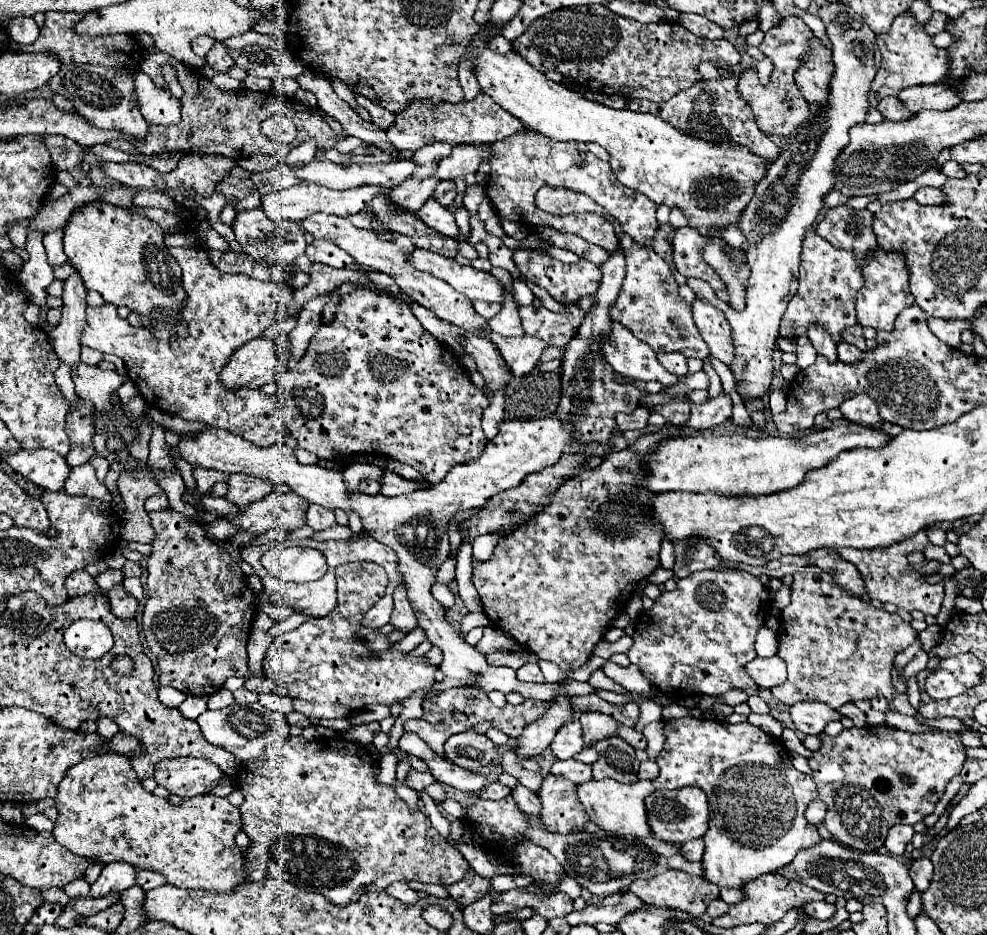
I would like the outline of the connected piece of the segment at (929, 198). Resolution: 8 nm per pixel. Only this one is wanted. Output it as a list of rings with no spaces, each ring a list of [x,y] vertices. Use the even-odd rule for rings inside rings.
[[[920,188],[916,194],[914,194],[916,202],[918,204],[924,204],[924,206],[936,206],[936,204],[946,204],[944,200],[944,194],[940,188]]]

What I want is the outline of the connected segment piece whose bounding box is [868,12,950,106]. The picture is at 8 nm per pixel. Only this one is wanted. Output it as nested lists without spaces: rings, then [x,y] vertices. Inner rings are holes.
[[[908,12],[896,16],[890,32],[878,35],[876,41],[882,55],[882,62],[878,74],[872,82],[870,94],[868,94],[870,106],[876,106],[886,96],[896,96],[904,88],[942,82],[950,72],[948,58],[946,58],[948,52],[942,50],[942,48],[932,46],[930,36],[924,32],[924,26],[920,22],[916,22],[914,16],[908,14]],[[896,38],[898,38],[898,44],[894,42]],[[884,40],[886,40],[886,44],[884,44]]]

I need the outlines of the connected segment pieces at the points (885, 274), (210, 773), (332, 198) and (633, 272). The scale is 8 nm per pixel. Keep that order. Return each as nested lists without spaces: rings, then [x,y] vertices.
[[[882,248],[874,250],[874,256],[868,258],[868,262],[862,266],[864,286],[856,294],[856,318],[858,324],[870,326],[874,330],[892,330],[896,316],[910,304],[914,304],[914,298],[910,294],[908,286],[908,270],[904,262],[902,252],[884,252]]]
[[[192,756],[162,760],[154,768],[154,780],[158,786],[180,798],[208,794],[222,780],[222,776],[222,770],[214,762]]]
[[[308,184],[308,186],[286,188],[270,196],[264,196],[262,210],[272,220],[292,220],[292,222],[302,222],[306,216],[312,216],[316,212],[334,214],[334,216],[352,216],[352,214],[362,212],[370,204],[370,200],[378,194],[388,194],[388,188],[360,186],[360,188],[348,188],[348,190],[330,190],[330,188],[320,188],[318,184]]]
[[[618,226],[616,236],[624,250],[626,258],[626,278],[620,290],[620,296],[616,300],[616,306],[610,310],[612,320],[624,322],[624,326],[638,338],[644,340],[656,354],[662,352],[680,352],[686,358],[700,358],[704,360],[710,356],[708,344],[702,340],[694,318],[692,308],[678,296],[678,284],[668,268],[668,264],[652,252],[652,248],[642,248],[630,240],[630,236],[622,234]]]

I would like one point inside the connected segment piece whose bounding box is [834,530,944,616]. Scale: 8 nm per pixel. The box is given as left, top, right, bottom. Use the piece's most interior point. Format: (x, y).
(889, 578)

